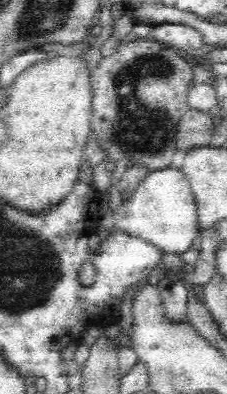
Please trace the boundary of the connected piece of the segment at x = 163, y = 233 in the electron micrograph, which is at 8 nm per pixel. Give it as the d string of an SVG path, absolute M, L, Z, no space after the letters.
M180 168L157 169L135 188L131 197L114 213L114 227L138 237L165 253L182 254L189 251L198 240L197 204L189 182Z

